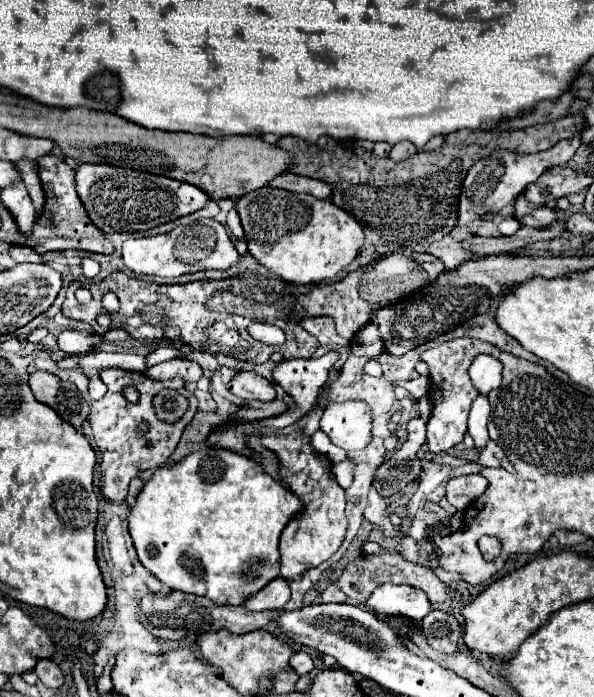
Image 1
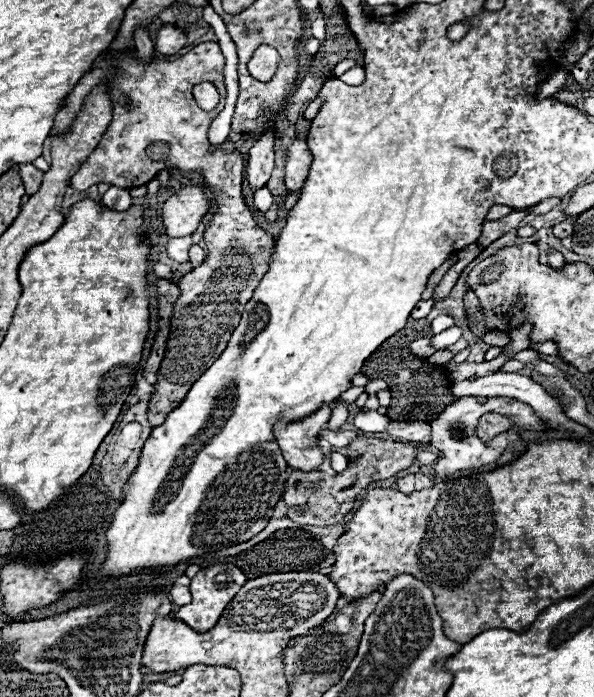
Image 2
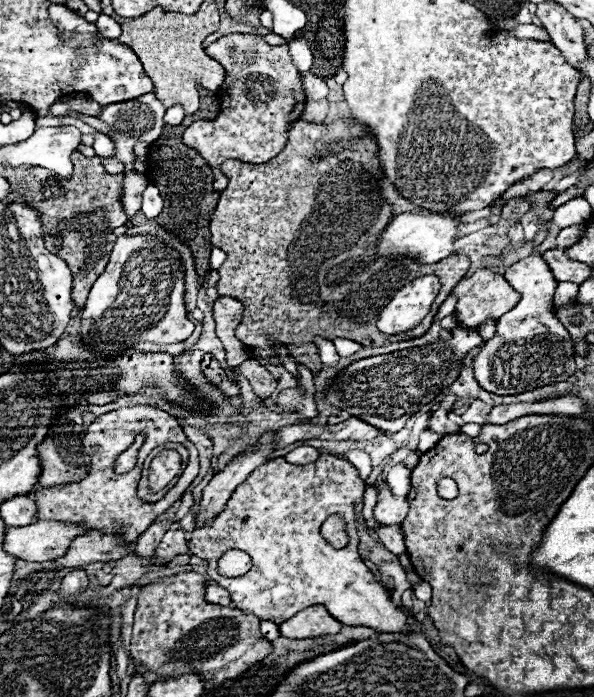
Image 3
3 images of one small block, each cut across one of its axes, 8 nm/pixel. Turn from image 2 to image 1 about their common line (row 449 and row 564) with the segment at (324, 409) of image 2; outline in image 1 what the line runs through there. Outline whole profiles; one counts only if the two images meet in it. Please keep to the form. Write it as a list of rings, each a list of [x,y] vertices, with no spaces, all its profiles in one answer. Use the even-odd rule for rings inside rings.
[[[292,432],[286,436],[268,434],[262,438],[262,444],[278,454],[282,462],[280,474],[284,476],[288,488],[294,490],[294,494],[298,494],[298,498],[304,502],[304,512],[296,516],[280,536],[280,574],[286,580],[296,580],[310,568],[316,568],[324,560],[328,560],[342,544],[348,526],[344,516],[344,490],[336,484],[330,472],[330,462],[318,458],[308,436],[300,432]]]

